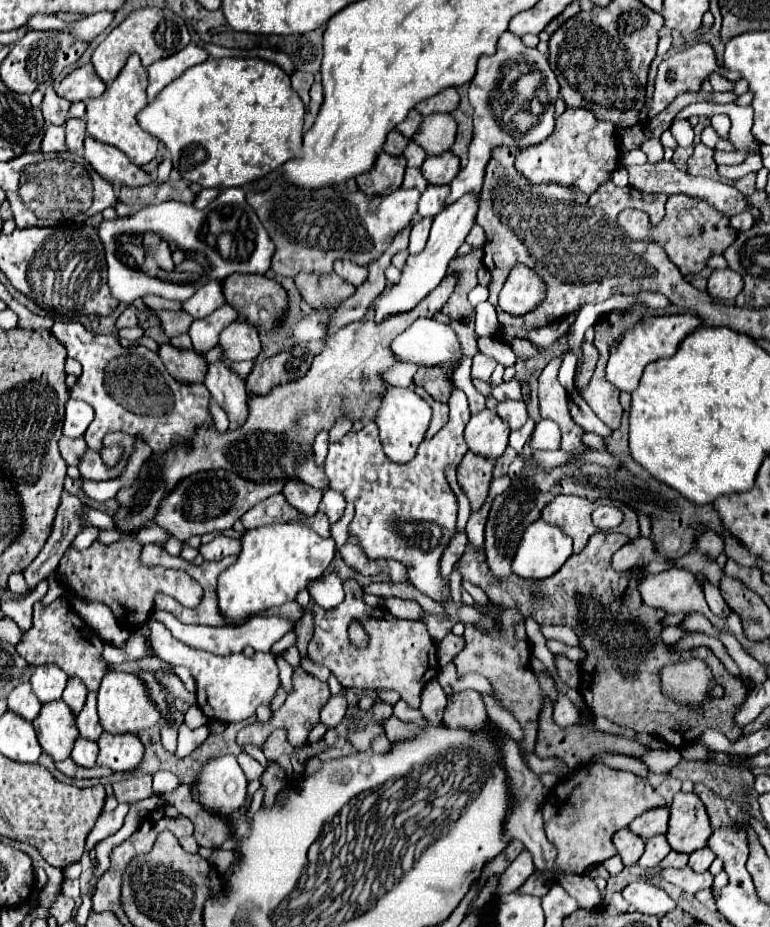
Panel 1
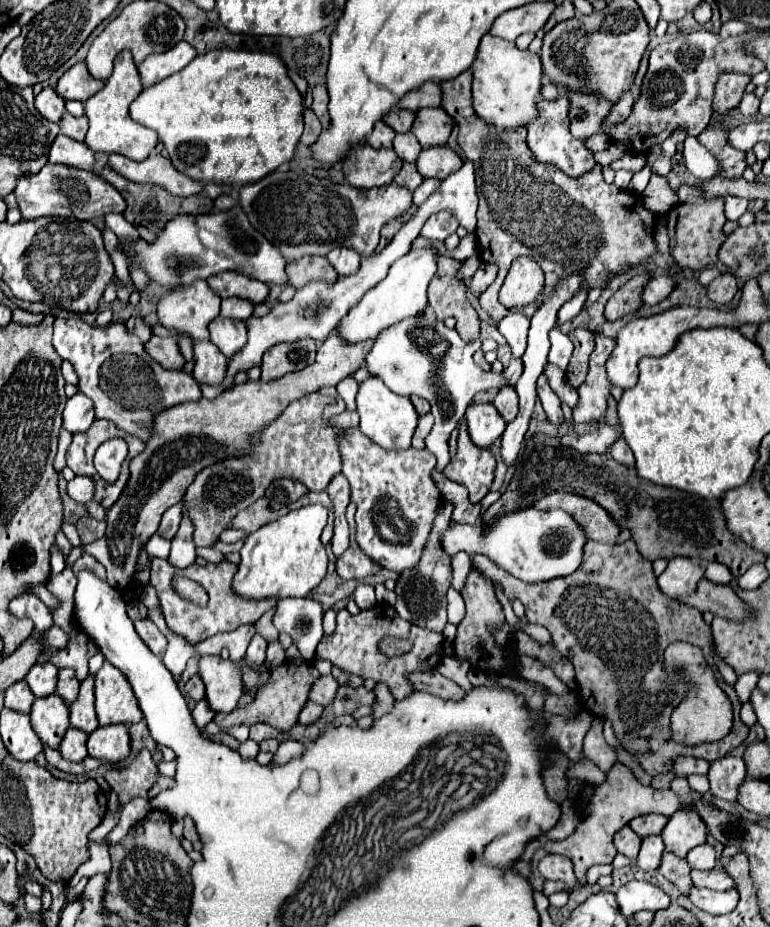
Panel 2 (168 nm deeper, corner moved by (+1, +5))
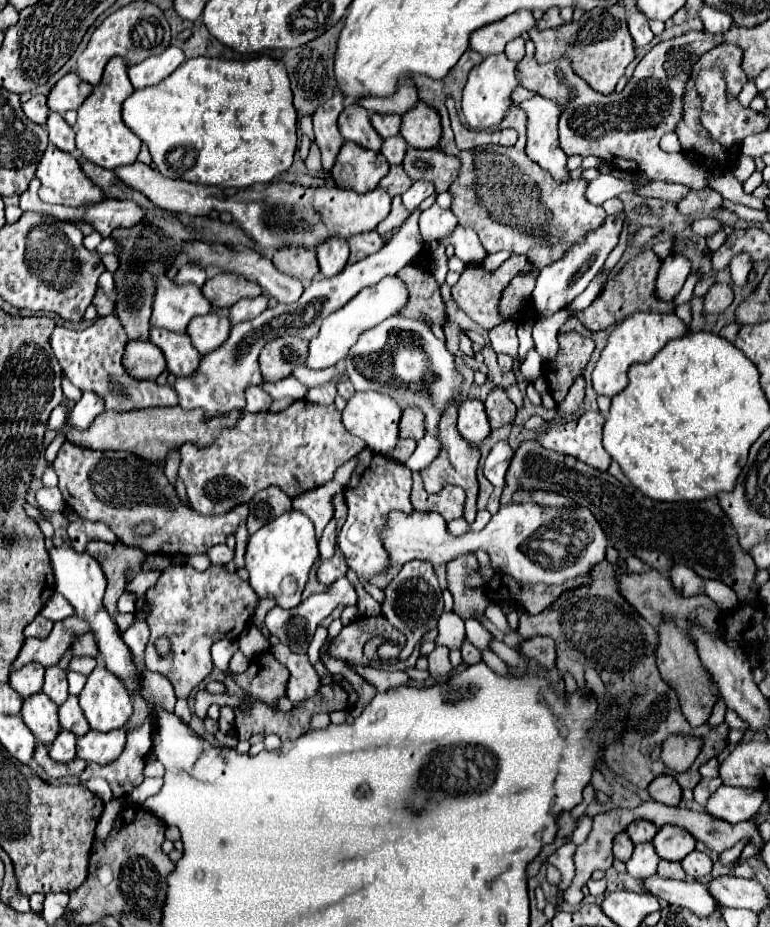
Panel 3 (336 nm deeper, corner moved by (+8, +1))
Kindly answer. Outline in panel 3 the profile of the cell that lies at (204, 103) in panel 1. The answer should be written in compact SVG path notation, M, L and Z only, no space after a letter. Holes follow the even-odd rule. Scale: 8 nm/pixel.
M269 56L249 60L185 60L165 82L135 90L123 102L123 122L149 146L151 158L165 178L205 186L247 188L253 184L267 184L277 174L289 170L297 146L297 116L289 76L285 74L285 66Z

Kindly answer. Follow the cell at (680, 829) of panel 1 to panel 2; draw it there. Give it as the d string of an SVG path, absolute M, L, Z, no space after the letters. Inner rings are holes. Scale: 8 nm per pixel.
M676 776L670 788L682 800L682 808L670 816L668 824L662 830L662 840L668 852L684 858L694 846L706 842L708 828L694 810L694 802L698 800L698 794L688 786L688 780Z

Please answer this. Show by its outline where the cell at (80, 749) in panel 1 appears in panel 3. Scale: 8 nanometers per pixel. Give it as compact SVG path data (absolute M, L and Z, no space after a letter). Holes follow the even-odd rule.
M61 730L49 748L49 756L55 762L71 762L75 758L75 742L77 736L69 730Z

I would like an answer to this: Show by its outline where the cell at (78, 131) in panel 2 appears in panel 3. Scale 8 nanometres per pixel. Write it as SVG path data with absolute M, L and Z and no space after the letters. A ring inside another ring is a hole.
M51 112L47 118L47 132L49 132L49 142L57 146L63 152L73 152L75 150L75 132L73 128L63 120L61 114Z

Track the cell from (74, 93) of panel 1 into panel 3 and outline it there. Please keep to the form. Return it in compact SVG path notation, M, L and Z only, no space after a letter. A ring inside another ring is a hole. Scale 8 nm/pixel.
M75 72L65 74L49 92L47 96L47 106L53 112L65 114L69 110L77 110L81 102L93 92L93 86L83 82Z

